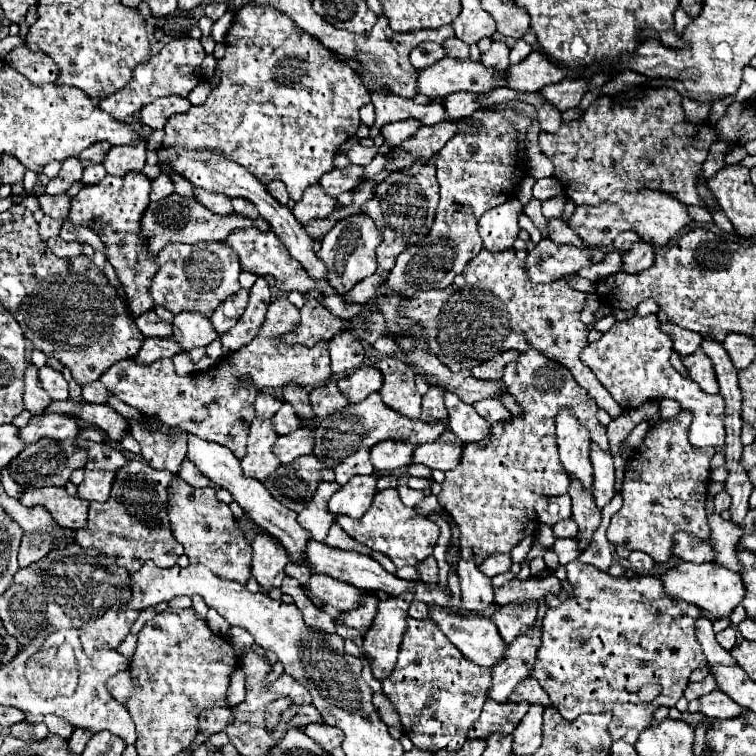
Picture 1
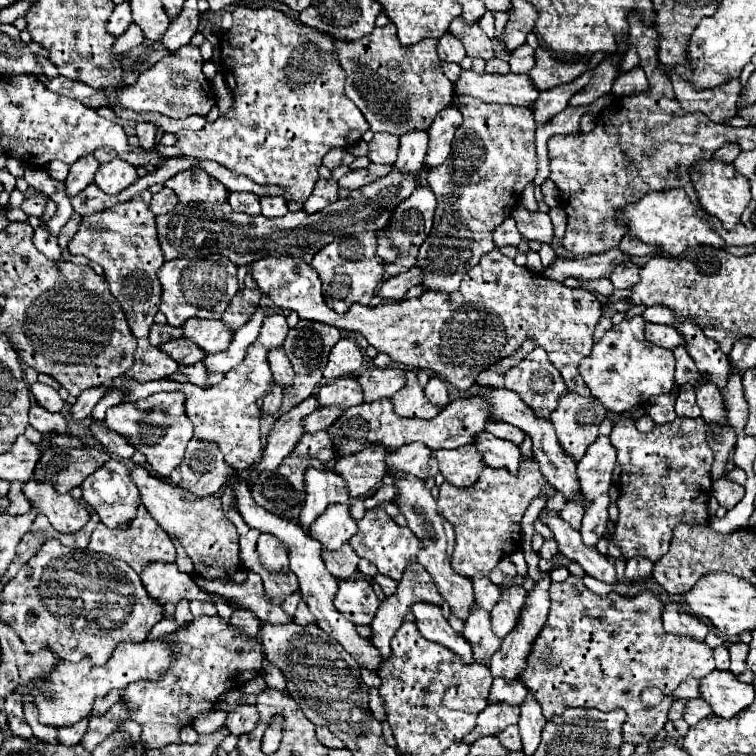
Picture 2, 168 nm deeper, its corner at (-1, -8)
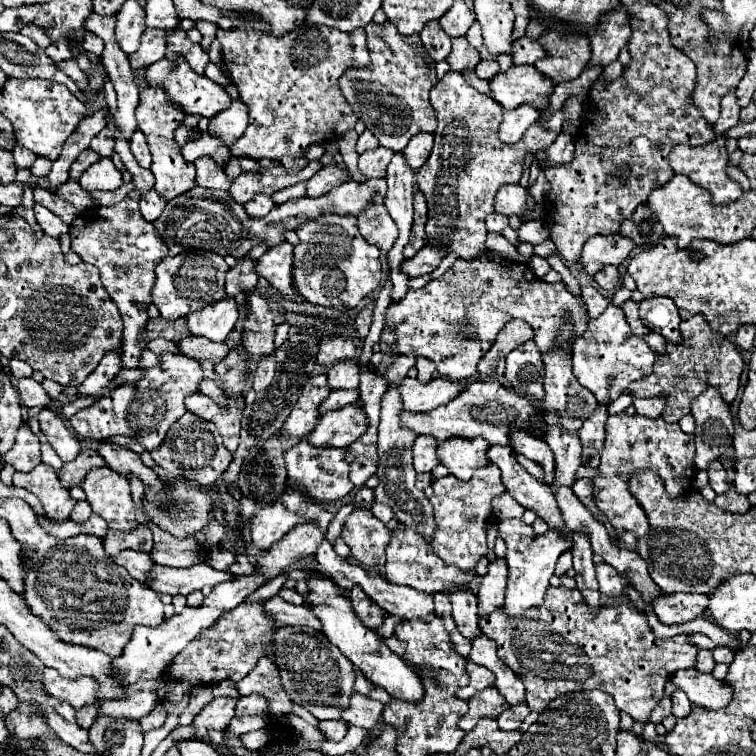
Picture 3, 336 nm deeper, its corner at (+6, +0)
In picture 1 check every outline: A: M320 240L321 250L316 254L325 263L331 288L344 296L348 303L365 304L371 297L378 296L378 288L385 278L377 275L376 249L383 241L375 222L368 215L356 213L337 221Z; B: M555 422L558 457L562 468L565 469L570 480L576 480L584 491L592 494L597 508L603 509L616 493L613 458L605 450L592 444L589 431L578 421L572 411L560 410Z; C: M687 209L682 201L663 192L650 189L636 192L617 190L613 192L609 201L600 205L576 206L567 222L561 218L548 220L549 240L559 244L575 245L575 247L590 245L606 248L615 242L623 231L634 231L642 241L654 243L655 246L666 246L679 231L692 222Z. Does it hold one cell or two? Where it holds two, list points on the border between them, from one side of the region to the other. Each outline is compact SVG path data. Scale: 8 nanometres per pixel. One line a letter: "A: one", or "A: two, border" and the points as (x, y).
A: two, border (375, 274), (373, 273), (365, 277), (344, 296)
B: two, border (591, 443), (589, 446), (589, 460), (593, 470), (592, 493)
C: two, border (567, 222), (576, 233), (586, 244)

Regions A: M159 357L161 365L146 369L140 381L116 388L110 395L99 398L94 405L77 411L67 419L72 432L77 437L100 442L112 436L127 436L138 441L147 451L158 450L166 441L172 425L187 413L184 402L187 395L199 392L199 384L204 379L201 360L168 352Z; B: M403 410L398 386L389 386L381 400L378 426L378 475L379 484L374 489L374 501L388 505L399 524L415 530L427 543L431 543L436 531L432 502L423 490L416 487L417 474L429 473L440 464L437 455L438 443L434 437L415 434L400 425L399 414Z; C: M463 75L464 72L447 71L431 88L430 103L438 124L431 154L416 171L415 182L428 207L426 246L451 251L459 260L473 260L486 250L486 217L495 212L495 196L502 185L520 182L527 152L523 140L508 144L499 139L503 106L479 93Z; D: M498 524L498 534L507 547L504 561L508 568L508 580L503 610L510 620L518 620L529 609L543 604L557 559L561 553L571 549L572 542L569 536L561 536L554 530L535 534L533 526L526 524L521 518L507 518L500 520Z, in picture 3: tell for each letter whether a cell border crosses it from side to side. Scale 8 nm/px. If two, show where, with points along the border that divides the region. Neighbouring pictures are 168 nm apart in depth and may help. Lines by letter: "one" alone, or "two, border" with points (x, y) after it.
A: one
B: two, border (418, 436), (411, 443), (412, 467), (417, 473)
C: one
D: one

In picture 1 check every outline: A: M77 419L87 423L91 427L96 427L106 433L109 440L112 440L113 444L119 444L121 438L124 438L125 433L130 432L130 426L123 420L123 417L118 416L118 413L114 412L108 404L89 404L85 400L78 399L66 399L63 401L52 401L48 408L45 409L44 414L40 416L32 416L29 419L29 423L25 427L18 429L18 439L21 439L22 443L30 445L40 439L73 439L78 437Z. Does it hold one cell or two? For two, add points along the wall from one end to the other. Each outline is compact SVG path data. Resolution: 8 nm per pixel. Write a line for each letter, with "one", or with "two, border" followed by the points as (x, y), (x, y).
A: two, border (44, 414), (48, 412), (69, 414), (76, 420)

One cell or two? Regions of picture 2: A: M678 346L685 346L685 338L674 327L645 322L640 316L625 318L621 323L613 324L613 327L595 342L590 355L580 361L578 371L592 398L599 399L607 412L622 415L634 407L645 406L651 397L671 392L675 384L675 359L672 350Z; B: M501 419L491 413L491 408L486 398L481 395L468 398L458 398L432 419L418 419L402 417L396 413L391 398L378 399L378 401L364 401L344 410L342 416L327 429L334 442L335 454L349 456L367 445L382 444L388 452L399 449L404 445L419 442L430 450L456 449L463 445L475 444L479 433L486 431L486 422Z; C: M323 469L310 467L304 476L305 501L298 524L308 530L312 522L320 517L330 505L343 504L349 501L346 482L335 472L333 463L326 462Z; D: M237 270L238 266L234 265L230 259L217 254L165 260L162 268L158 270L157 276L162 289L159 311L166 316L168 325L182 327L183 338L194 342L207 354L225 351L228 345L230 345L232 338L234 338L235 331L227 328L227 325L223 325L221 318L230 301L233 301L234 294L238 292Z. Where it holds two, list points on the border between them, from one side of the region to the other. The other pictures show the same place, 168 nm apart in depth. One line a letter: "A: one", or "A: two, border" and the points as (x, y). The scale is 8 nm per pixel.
A: two, border (645, 322), (644, 337), (652, 344), (671, 350)
B: one
C: one
D: two, border (220, 320), (218, 318), (192, 317), (182, 326)

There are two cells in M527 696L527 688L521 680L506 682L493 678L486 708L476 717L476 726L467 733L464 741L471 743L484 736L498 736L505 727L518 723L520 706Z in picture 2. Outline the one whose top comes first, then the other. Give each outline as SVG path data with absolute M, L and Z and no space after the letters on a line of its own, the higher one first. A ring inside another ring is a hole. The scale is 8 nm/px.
M493 678L488 696L488 704L522 705L527 696L527 688L521 680L506 682L503 678Z
M489 704L476 717L476 726L467 733L464 741L471 743L484 736L498 736L505 727L518 723L520 706L509 704Z

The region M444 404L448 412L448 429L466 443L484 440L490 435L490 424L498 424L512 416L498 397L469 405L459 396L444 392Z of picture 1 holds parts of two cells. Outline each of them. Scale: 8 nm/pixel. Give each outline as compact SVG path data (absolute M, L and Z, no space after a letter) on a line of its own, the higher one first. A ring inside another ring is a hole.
M444 392L444 404L448 412L448 429L455 433L461 442L477 442L488 437L490 423L478 415L472 405L465 404L461 398Z
M489 397L488 400L477 401L476 404L472 404L472 407L478 415L484 417L490 424L498 424L512 416L498 397Z

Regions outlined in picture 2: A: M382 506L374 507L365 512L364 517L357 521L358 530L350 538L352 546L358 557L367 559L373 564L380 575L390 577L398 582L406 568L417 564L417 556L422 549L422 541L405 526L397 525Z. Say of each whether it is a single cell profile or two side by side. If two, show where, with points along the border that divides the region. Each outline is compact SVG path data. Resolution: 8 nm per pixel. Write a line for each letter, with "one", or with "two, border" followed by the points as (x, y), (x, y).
A: one

